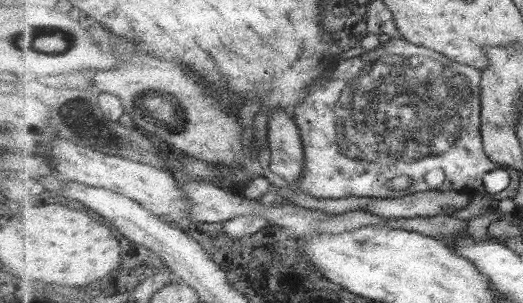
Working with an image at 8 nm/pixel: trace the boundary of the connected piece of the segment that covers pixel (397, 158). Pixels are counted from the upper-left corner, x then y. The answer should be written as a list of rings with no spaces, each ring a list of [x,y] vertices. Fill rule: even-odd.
[[[391,39],[384,43],[382,47],[365,52],[355,58],[342,60],[333,71],[332,75],[307,91],[308,97],[297,107],[295,119],[301,127],[306,148],[306,174],[304,178],[291,187],[297,195],[304,193],[322,199],[342,199],[342,197],[384,197],[384,198],[401,198],[409,196],[411,192],[431,191],[426,177],[434,169],[442,169],[445,172],[447,180],[440,187],[440,191],[460,191],[467,193],[469,196],[488,194],[484,181],[486,175],[496,169],[503,169],[504,166],[494,162],[485,151],[485,139],[483,136],[483,99],[482,99],[482,82],[483,70],[470,64],[463,64],[457,60],[450,59],[450,56],[442,52],[432,50],[427,47],[419,46],[404,39]],[[410,176],[412,178],[412,188],[406,191],[396,191],[388,186],[392,180]]]

